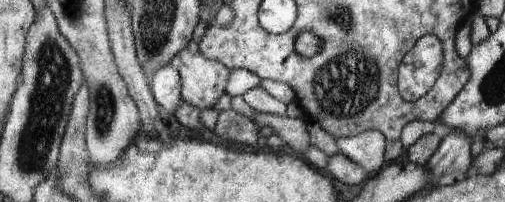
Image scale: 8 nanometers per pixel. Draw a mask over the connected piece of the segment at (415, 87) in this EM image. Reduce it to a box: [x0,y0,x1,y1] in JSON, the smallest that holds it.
[399,35,444,101]

